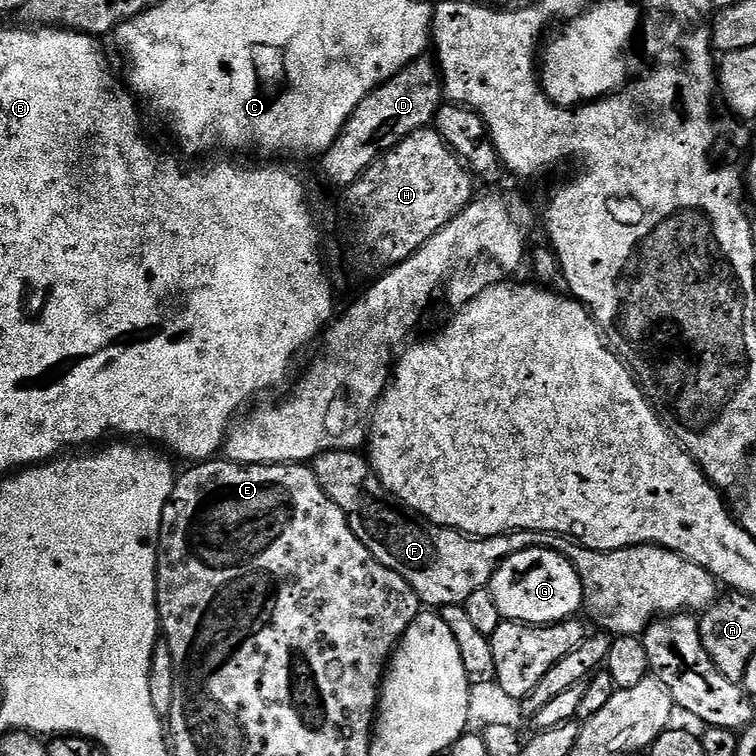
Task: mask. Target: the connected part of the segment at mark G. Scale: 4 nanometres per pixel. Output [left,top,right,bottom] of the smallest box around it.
[490,548,584,626]

